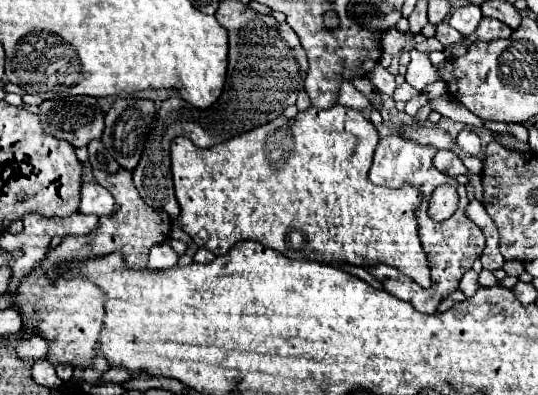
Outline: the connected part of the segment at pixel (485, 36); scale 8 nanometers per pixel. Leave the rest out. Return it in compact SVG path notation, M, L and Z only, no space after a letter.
M483 17L479 27L477 27L477 33L473 33L469 39L475 41L493 41L493 39L505 39L513 33L513 29L509 29L509 25L505 25L503 21L497 21L497 19L489 19L489 17Z

